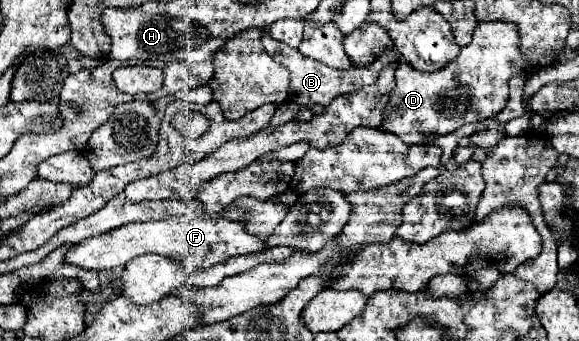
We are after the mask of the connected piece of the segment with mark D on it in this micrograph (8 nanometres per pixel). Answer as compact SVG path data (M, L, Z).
M479 22L473 32L471 44L463 46L455 60L443 66L437 72L421 72L415 70L407 62L399 62L395 68L395 88L389 96L387 108L383 112L383 130L389 130L403 138L405 142L425 142L425 136L431 134L449 134L463 124L479 122L483 118L495 116L499 110L505 108L509 98L509 80L517 74L529 74L529 66L525 62L525 54L519 48L519 30L517 24L511 22Z

